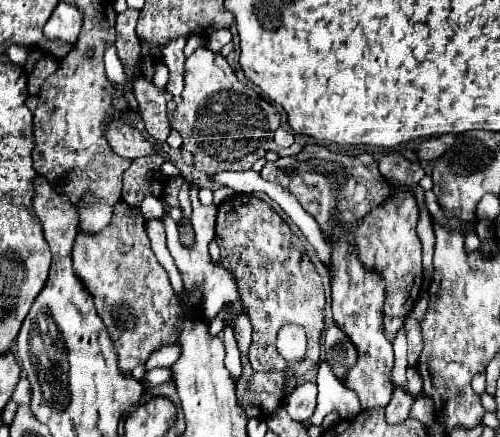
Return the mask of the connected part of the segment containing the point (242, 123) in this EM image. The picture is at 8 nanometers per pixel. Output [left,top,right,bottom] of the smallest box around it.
[172,47,298,173]

